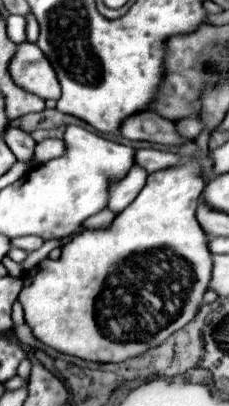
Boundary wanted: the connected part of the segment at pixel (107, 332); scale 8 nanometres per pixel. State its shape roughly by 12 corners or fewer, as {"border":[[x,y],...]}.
{"border":[[196,160],[28,272],[32,334],[124,362],[212,278]]}

